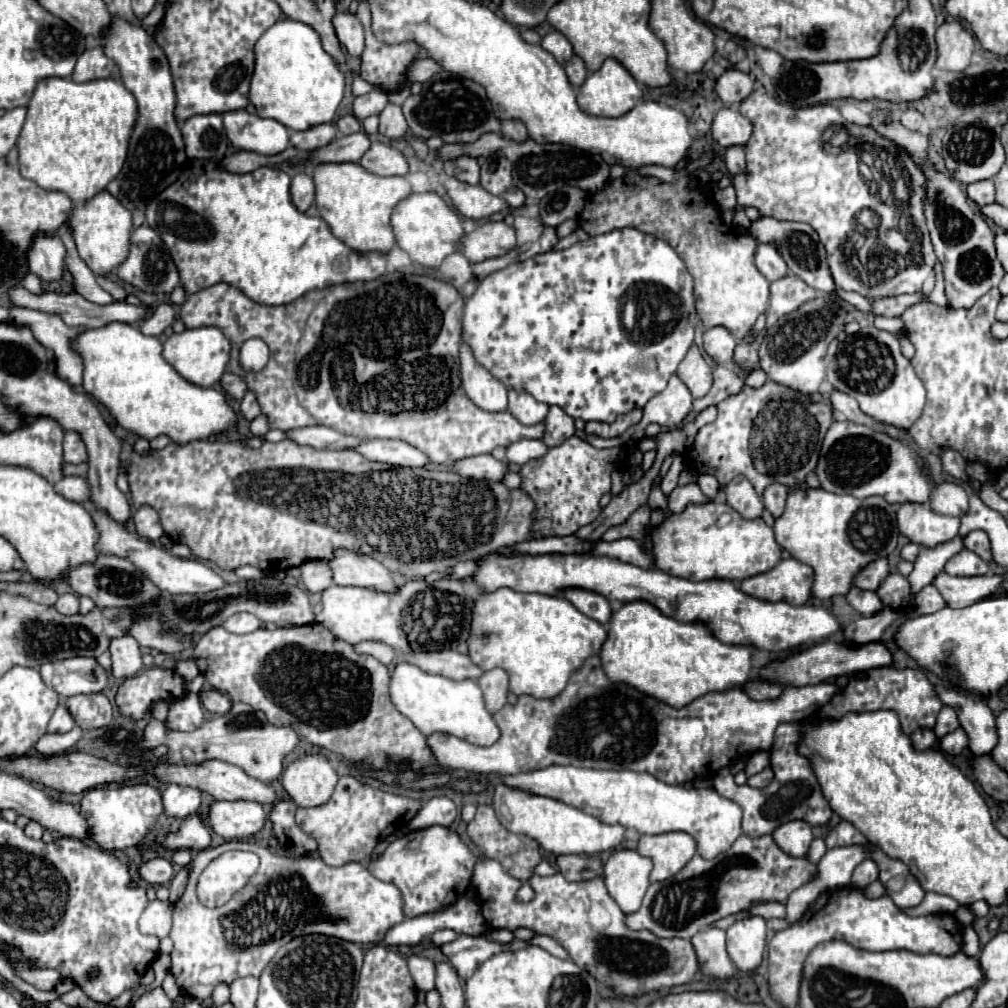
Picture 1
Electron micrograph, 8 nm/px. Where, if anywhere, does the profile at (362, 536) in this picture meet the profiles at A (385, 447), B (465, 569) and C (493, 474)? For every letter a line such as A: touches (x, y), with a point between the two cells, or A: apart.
A: touches (387, 463)
B: touches (463, 560)
C: touches (473, 477)

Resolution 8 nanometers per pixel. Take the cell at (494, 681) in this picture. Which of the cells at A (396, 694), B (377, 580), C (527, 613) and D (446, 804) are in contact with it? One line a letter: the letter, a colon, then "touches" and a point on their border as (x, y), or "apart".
A: touches (483, 697)
B: apart
C: touches (505, 672)
D: apart

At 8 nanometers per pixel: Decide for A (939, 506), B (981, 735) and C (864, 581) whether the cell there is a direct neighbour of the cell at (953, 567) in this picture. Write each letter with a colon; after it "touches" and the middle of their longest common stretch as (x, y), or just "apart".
A: apart
B: apart
C: apart

